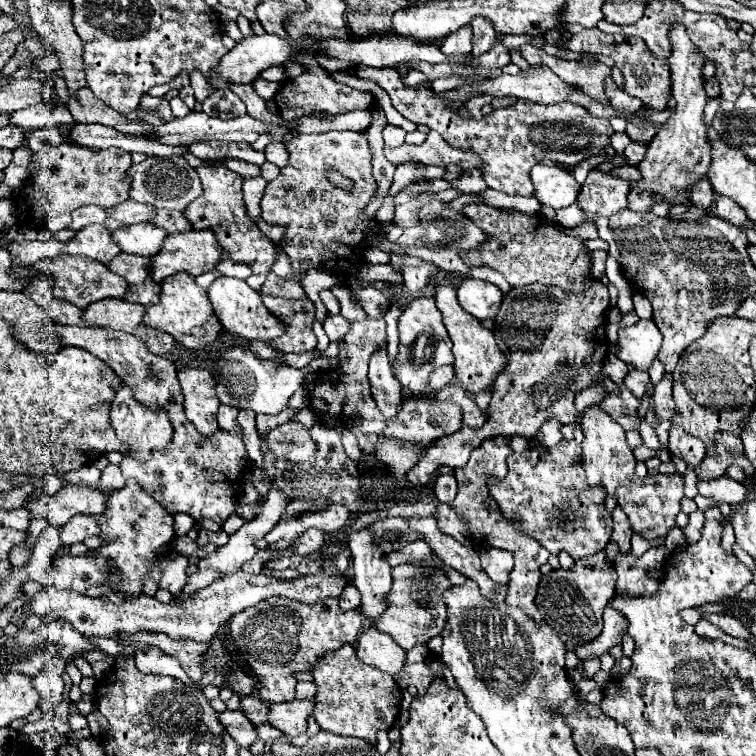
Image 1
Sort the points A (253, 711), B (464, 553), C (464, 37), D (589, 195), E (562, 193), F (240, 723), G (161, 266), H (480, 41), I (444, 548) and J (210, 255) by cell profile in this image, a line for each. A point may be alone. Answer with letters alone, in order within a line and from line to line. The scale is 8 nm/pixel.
A
B I
C
D
E
F
G J
H

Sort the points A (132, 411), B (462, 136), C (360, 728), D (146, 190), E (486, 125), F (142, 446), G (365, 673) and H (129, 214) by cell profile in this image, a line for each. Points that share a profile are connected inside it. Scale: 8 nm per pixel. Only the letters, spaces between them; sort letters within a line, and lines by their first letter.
A F
B E
C G
D
H

